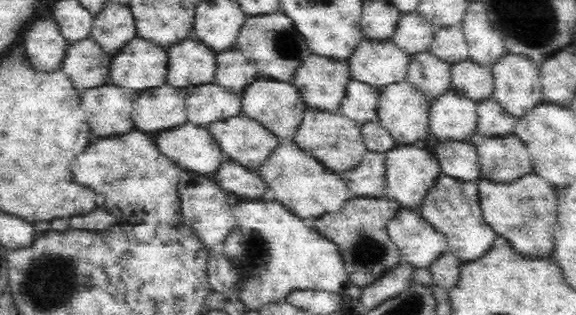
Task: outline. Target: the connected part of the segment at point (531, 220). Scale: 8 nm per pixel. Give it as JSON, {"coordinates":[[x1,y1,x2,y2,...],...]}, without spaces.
{"coordinates":[[536,173,510,184,478,181,481,212,498,235,505,236,518,251,534,258,548,258,554,248,557,224,557,189]]}

